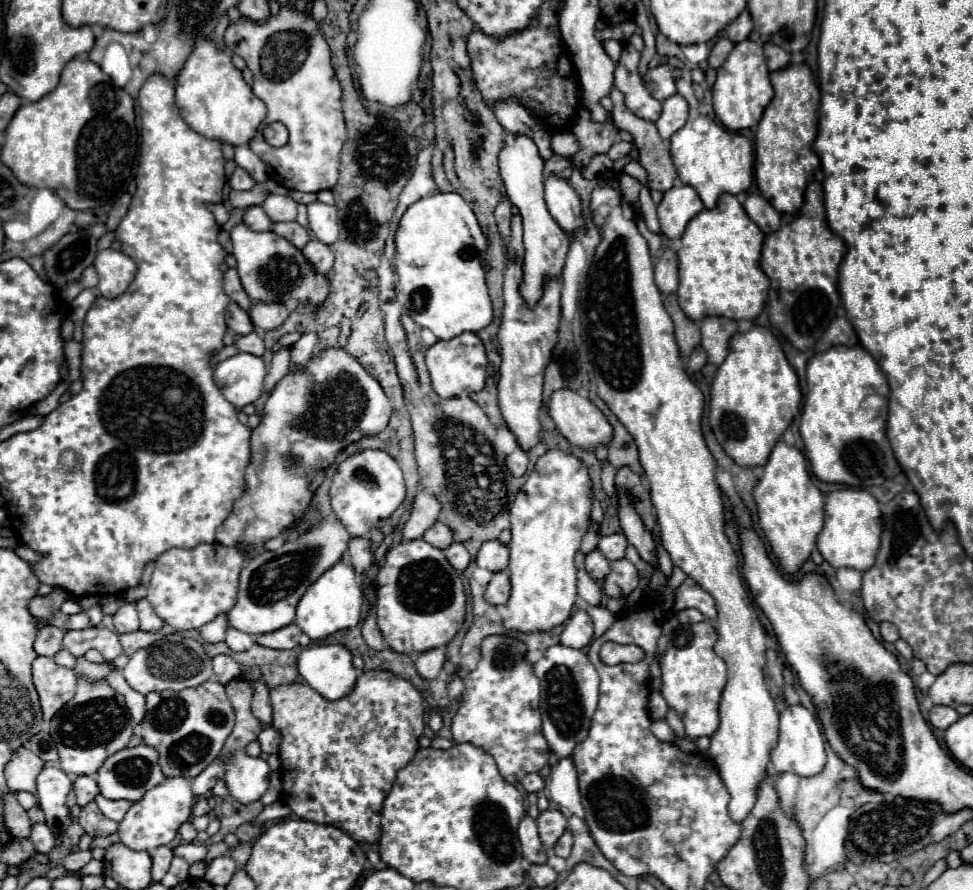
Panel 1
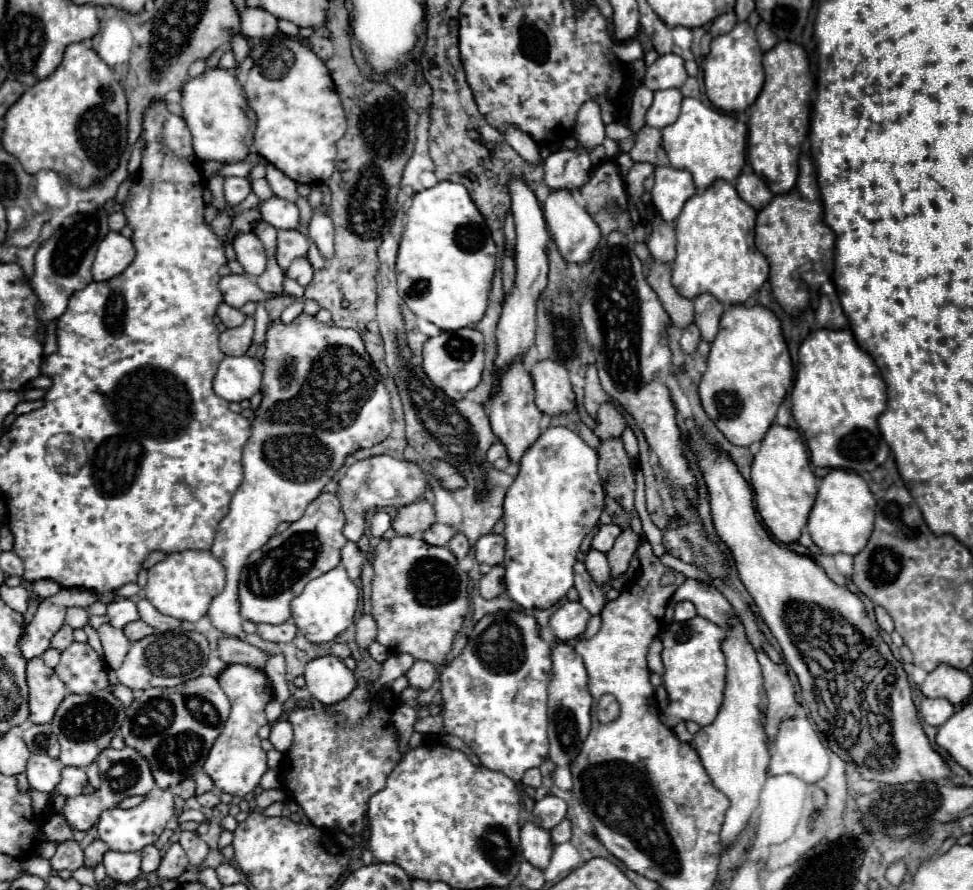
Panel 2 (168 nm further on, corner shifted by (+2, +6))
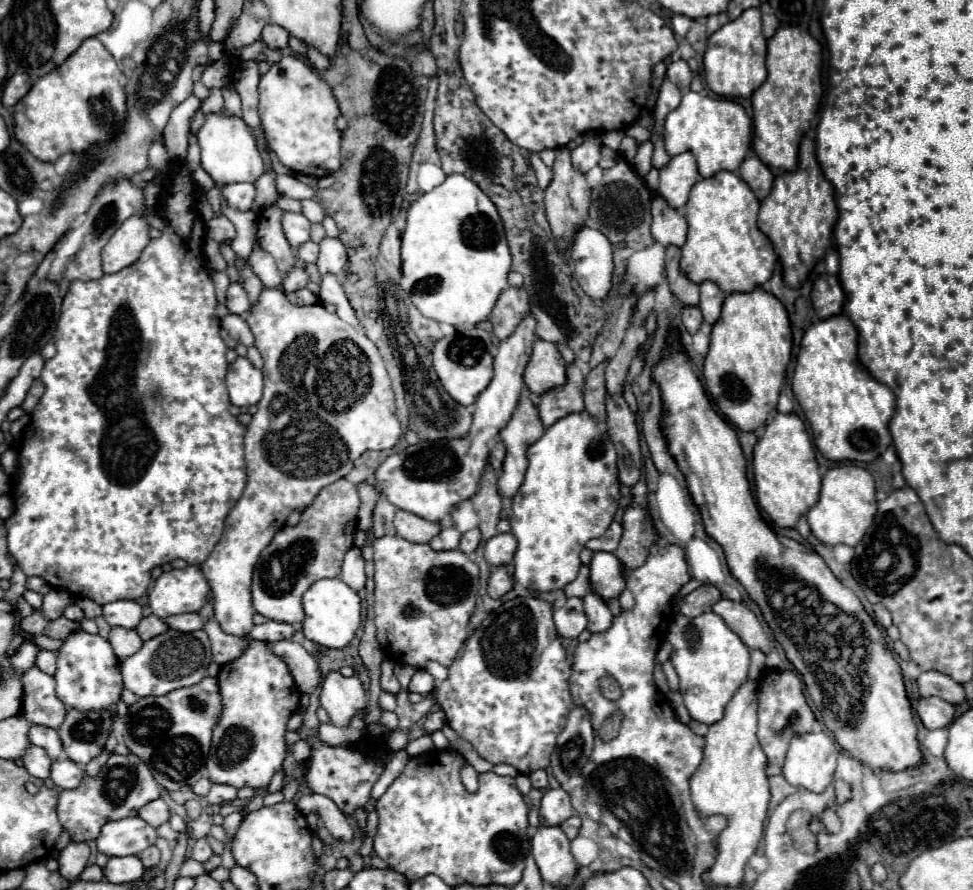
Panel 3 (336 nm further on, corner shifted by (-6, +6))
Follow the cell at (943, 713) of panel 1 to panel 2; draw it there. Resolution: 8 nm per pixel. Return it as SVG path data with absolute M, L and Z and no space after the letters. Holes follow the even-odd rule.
M925 698L919 706L919 712L927 724L941 726L947 718L951 718L955 714L955 706L943 698L935 698L935 700Z

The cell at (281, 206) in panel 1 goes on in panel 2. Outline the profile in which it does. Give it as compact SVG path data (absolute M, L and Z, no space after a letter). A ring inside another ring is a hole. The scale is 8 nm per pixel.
M273 196L271 200L261 202L261 216L265 222L269 222L275 228L297 228L299 222L299 208L295 202L289 202L285 198Z

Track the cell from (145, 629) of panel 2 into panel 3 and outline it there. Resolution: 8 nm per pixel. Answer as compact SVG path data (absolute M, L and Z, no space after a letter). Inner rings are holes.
M151 614L151 616L143 618L135 630L139 632L141 640L151 640L151 638L155 638L155 636L167 632L167 628L169 628L169 626L167 626L161 618L157 618L157 616Z

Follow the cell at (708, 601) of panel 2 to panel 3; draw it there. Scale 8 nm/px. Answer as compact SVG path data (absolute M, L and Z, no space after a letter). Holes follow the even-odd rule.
M719 600L713 606L713 612L719 614L725 624L753 650L761 650L763 654L769 654L773 650L773 642L769 640L767 630L761 626L761 622L755 618L755 614L741 604L735 604L731 600Z

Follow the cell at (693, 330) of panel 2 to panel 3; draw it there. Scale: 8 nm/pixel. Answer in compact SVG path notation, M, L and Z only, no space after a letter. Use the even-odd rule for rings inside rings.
M683 306L683 326L695 334L699 330L703 322L703 316L701 316L701 310L697 306Z

